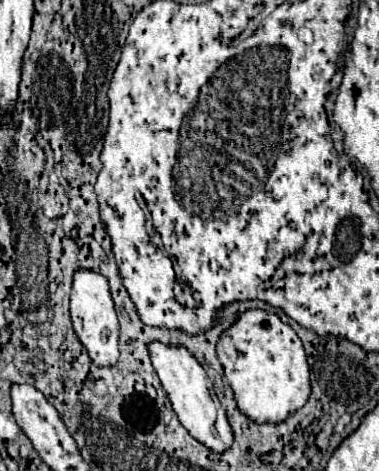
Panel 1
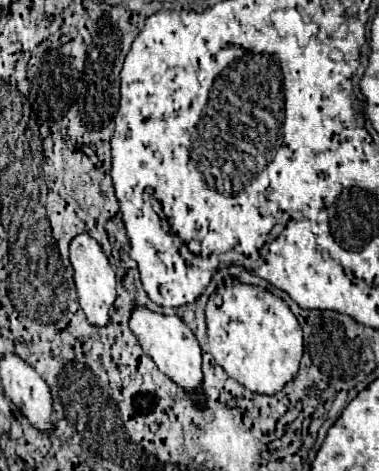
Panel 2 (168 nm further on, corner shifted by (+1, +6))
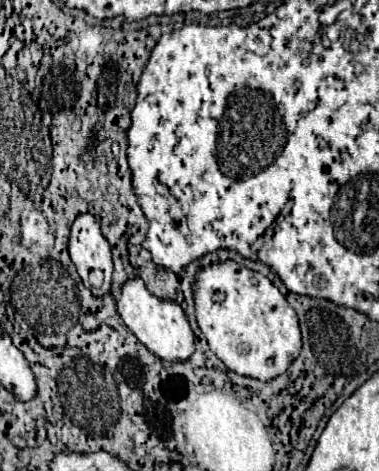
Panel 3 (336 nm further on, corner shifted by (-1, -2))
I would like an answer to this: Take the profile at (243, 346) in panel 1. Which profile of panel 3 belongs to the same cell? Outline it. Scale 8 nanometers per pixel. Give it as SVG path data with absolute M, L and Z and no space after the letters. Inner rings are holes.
M232 260L212 264L198 274L194 300L196 320L210 350L230 372L270 382L282 376L300 356L302 340L298 316L266 276L238 266Z

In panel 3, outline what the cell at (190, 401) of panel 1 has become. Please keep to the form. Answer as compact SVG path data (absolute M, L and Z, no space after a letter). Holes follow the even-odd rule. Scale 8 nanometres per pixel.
M128 280L122 286L122 296L118 304L118 314L124 324L134 332L134 336L162 362L186 362L194 354L194 332L186 320L184 310L174 304L152 296L142 280Z

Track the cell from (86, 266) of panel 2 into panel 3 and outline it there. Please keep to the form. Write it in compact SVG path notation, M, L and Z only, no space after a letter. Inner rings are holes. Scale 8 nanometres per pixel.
M82 214L72 224L72 236L68 240L70 258L84 282L84 286L92 292L92 296L100 298L110 292L112 286L112 254L110 244L100 232L98 222L90 214ZM100 270L104 274L104 280L98 288L94 288L88 280L90 272Z

